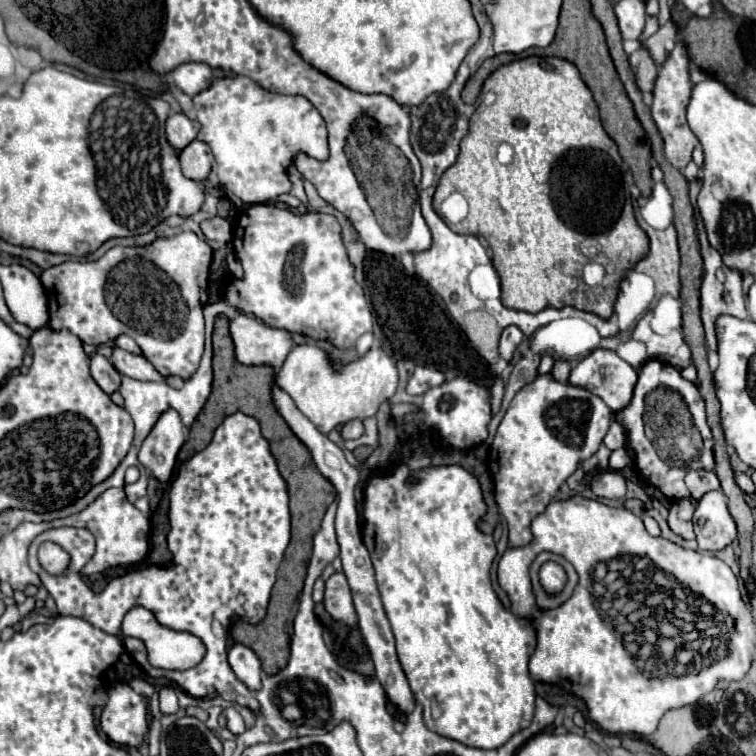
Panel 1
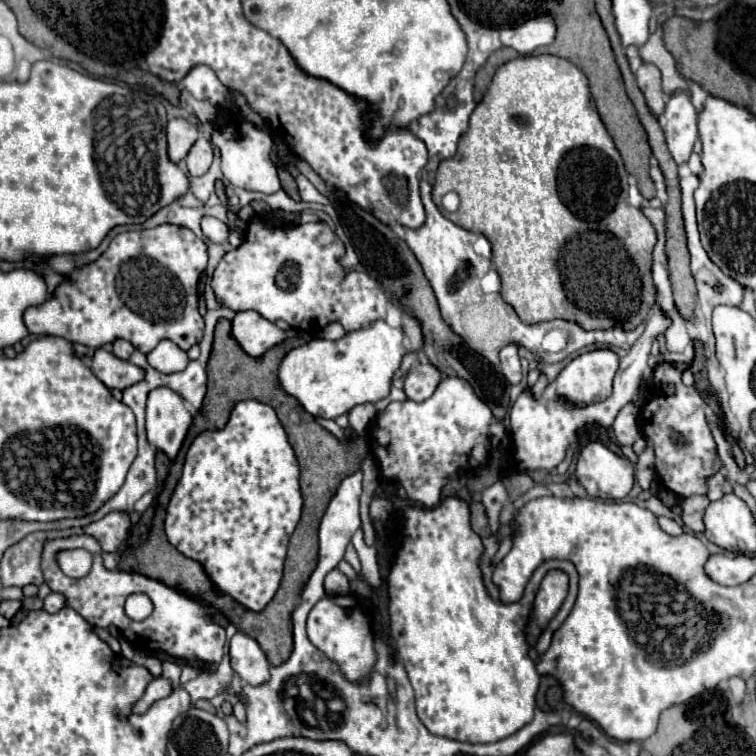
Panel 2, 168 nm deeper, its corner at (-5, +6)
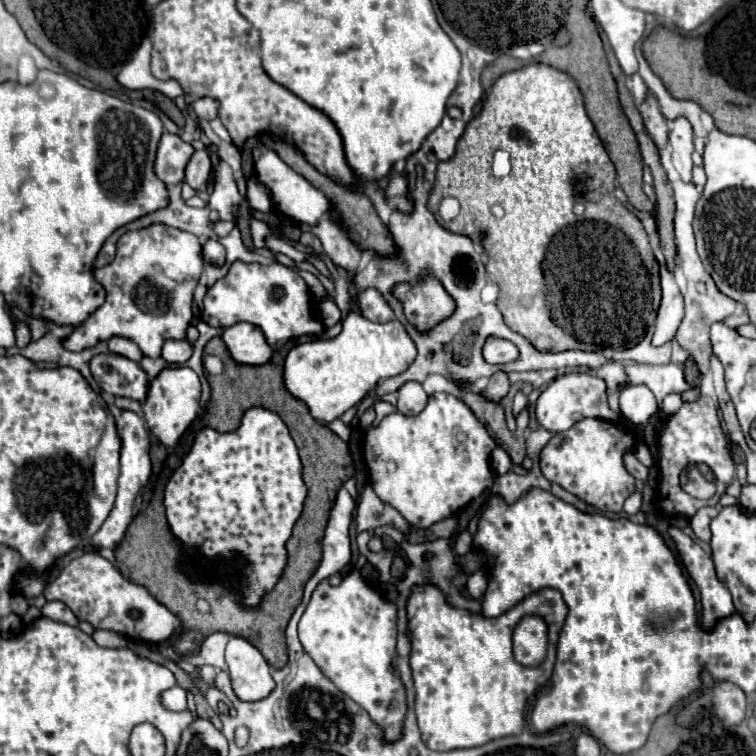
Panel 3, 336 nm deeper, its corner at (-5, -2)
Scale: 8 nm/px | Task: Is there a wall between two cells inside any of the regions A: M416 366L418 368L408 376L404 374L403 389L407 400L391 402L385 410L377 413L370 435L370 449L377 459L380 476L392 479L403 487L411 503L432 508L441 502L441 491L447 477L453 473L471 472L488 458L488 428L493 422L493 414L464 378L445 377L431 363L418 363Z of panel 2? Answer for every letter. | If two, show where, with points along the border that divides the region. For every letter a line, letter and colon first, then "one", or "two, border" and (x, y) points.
A: two, border (444, 376), (434, 391), (423, 400), (407, 399)

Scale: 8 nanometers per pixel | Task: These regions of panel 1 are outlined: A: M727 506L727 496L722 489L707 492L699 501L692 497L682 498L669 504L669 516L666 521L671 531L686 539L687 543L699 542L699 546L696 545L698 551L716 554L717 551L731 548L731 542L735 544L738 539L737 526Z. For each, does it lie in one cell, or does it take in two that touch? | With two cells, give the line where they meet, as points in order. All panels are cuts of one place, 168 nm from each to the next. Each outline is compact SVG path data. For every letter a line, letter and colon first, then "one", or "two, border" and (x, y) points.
A: two, border (698, 501), (695, 504), (691, 519), (695, 535), (694, 540)

